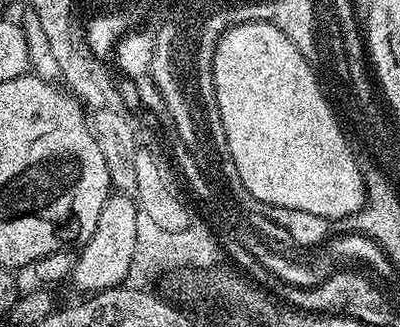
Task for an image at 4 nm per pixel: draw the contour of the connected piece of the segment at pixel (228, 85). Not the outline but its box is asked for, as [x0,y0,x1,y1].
[212,22,364,220]

